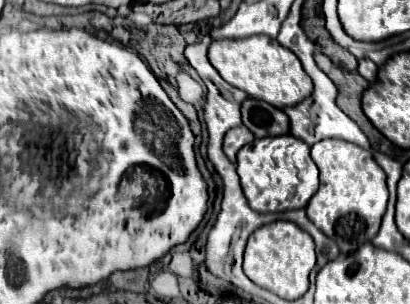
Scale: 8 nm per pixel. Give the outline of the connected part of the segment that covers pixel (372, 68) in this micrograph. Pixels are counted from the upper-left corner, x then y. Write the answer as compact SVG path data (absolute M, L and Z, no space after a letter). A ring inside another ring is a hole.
M363 58L363 60L359 60L359 74L363 78L367 78L369 82L375 82L375 78L377 78L377 66L371 60Z

